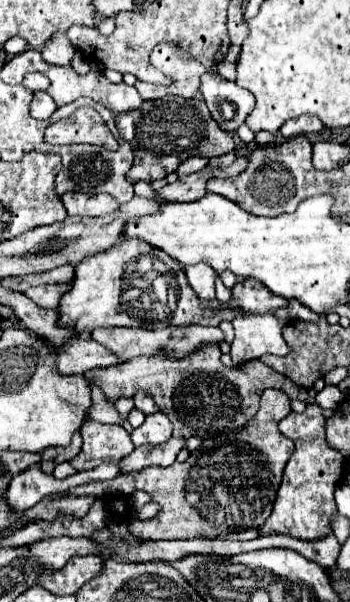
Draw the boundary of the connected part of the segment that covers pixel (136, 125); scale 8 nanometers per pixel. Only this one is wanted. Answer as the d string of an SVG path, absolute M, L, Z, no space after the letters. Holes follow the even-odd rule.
M165 96L161 100L143 102L143 106L137 110L117 114L115 124L117 124L121 138L125 138L129 144L133 144L135 160L133 160L133 168L127 172L129 184L135 184L139 180L151 182L151 180L165 178L169 172L175 172L177 166L191 156L217 158L217 156L223 156L223 154L229 154L235 150L233 138L227 132L223 132L221 128L217 128L217 122L211 118L211 114L207 110L207 104L197 98L185 100L179 96ZM163 126L165 126L165 134L173 134L169 138L175 138L175 134L177 134L177 144L175 144L175 140L171 140L169 144L167 144L167 140L161 142Z

